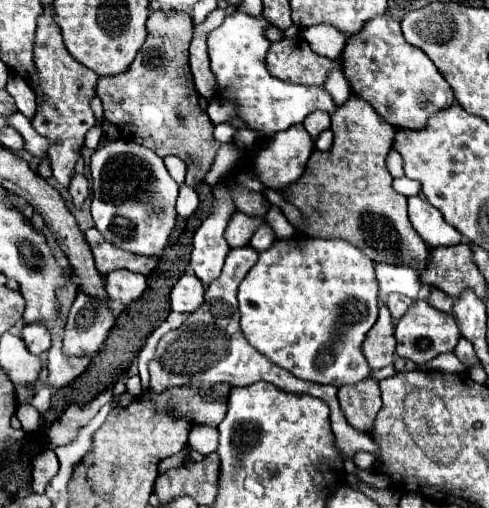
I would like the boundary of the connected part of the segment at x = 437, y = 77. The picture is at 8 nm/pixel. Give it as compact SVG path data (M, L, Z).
M375 17L347 41L343 49L343 71L355 95L363 97L377 113L397 129L425 129L431 115L451 107L455 95L429 57L403 39L399 21Z

